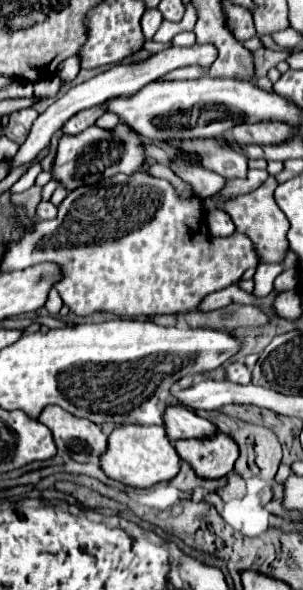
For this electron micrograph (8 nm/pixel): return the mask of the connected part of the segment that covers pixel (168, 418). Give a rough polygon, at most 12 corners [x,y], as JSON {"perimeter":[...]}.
{"perimeter":[[184,405],[164,413],[170,441],[208,439],[218,427]]}

